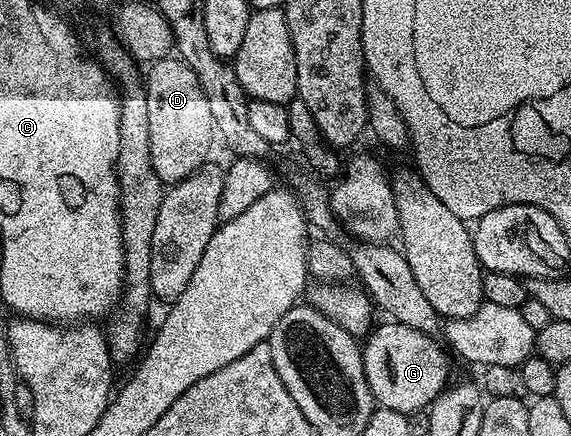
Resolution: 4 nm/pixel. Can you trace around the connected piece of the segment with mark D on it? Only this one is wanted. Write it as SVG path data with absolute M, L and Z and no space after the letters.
M169 56L151 63L146 70L146 81L143 83L146 92L146 121L150 124L150 160L158 180L165 184L175 184L186 180L199 166L209 161L208 153L214 142L214 127L210 116L210 104L198 84L198 76L178 56Z

